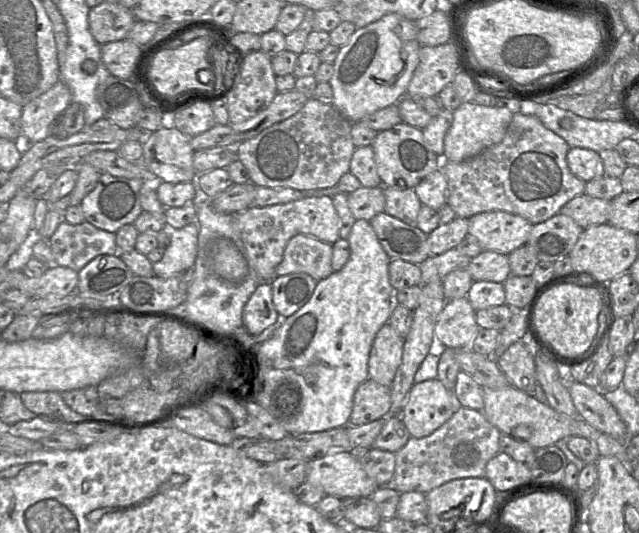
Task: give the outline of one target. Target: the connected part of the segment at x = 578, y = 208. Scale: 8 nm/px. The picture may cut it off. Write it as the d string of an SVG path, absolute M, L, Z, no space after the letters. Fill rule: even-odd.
M582 194L567 202L560 213L571 217L583 229L608 223L612 200Z

